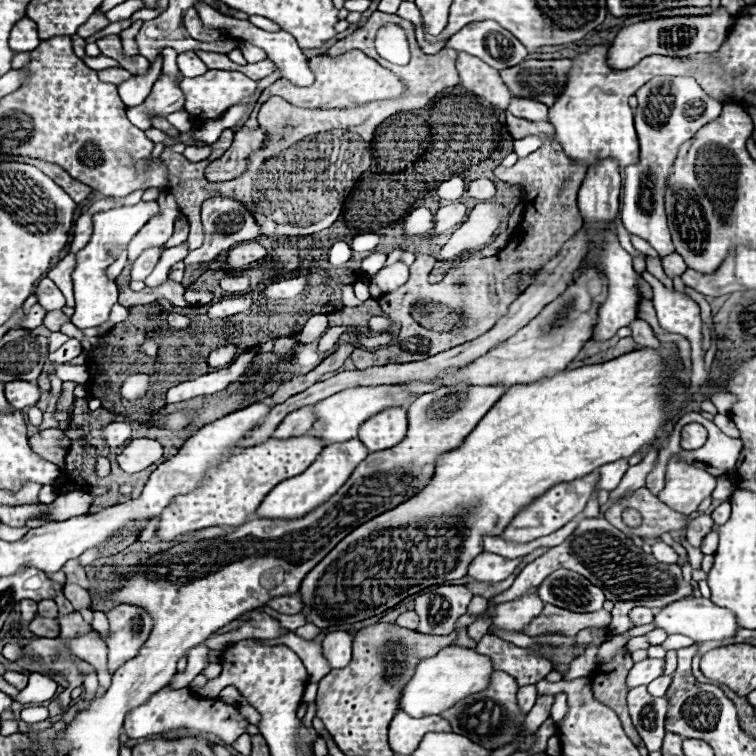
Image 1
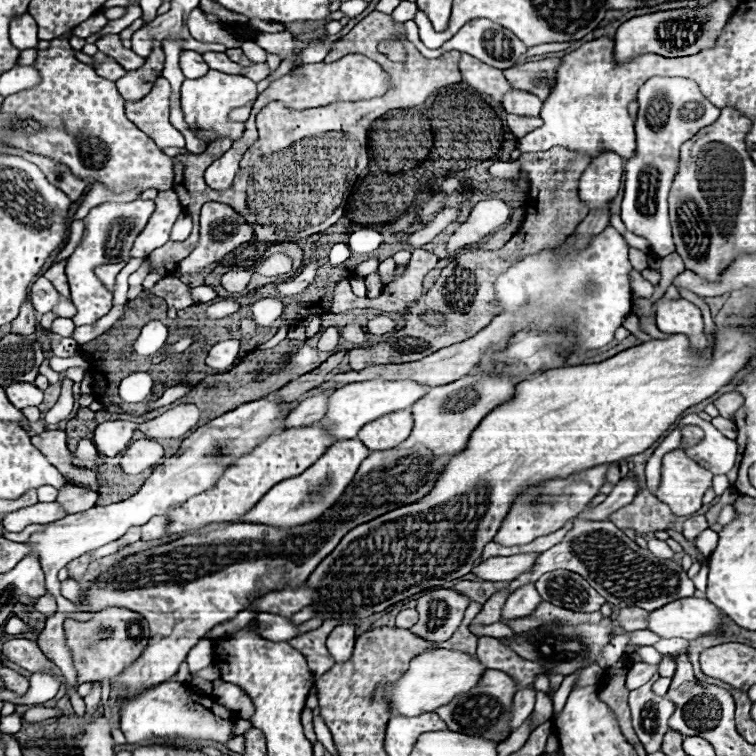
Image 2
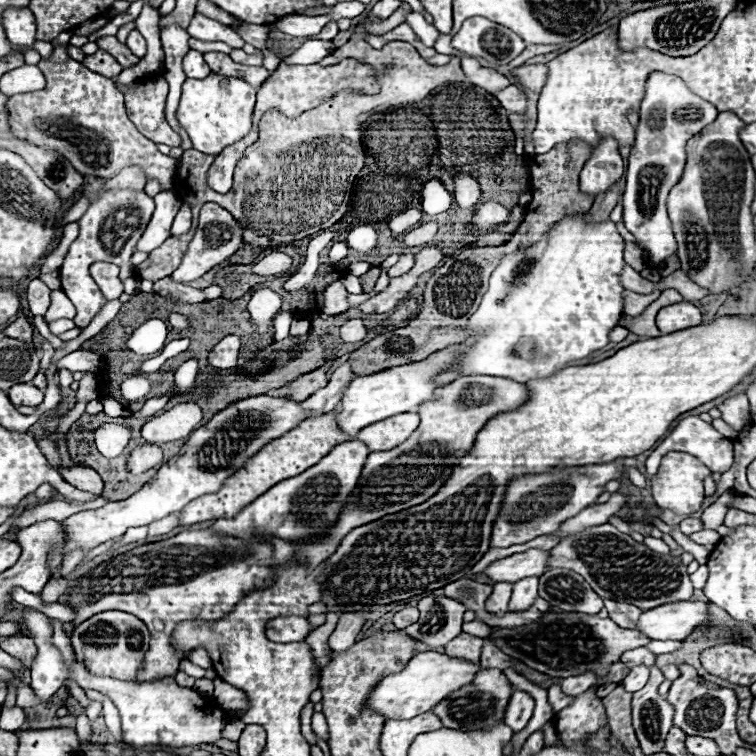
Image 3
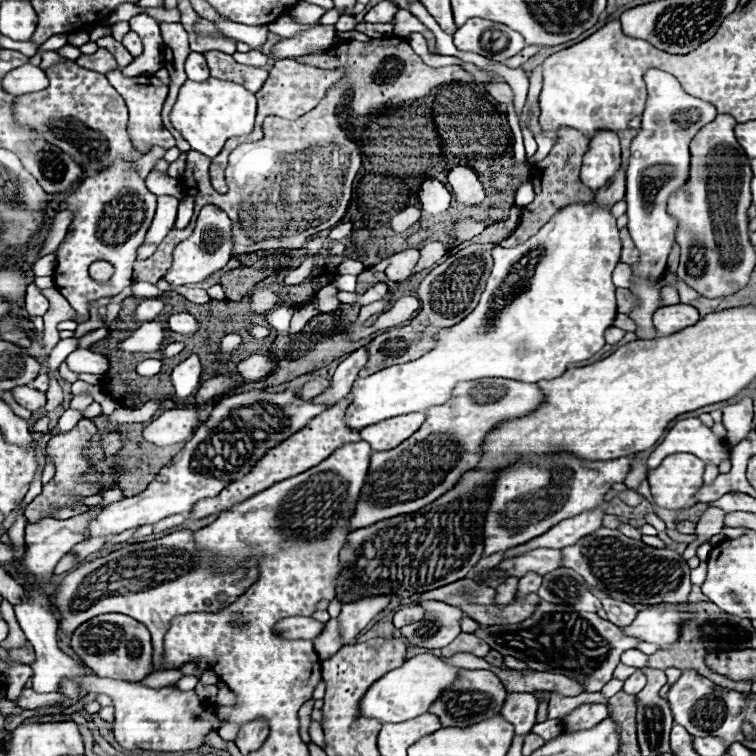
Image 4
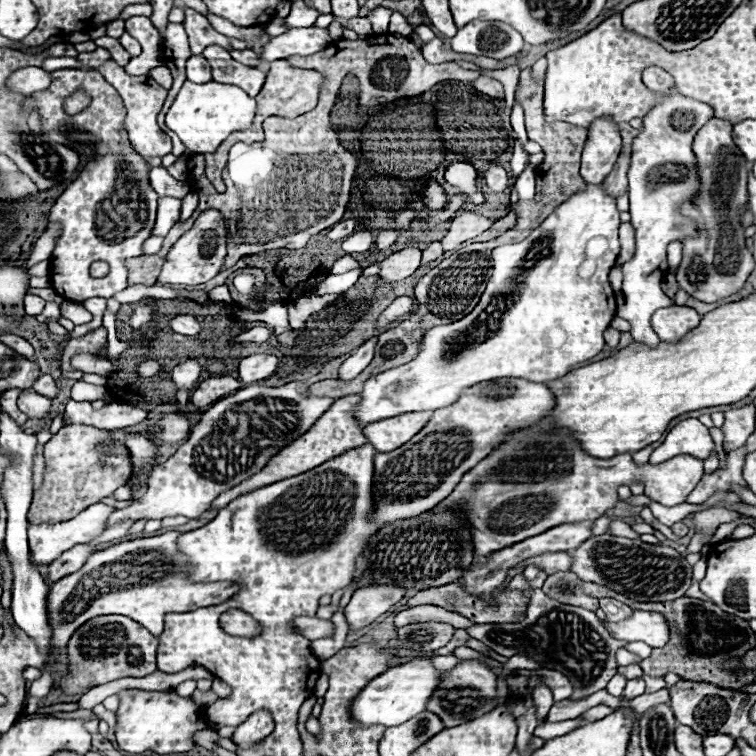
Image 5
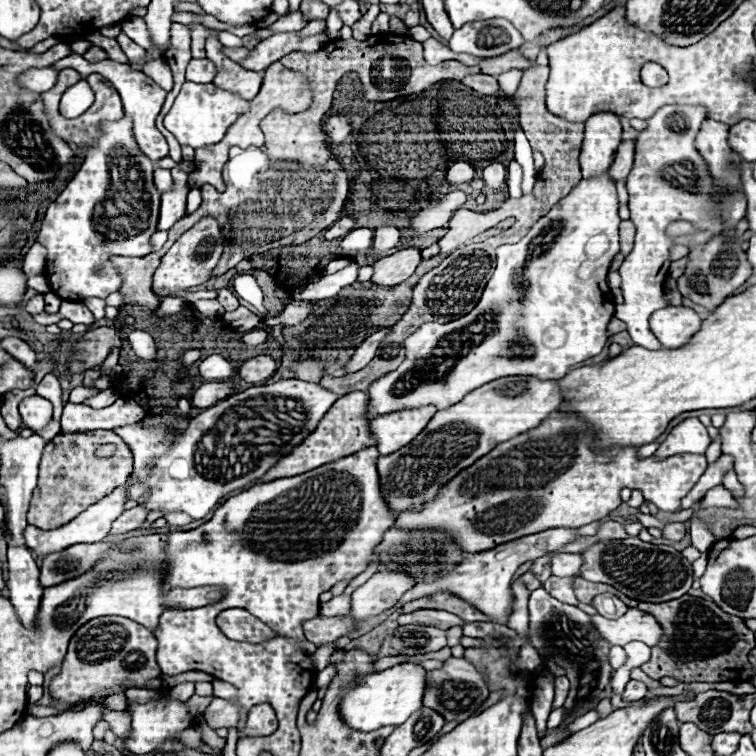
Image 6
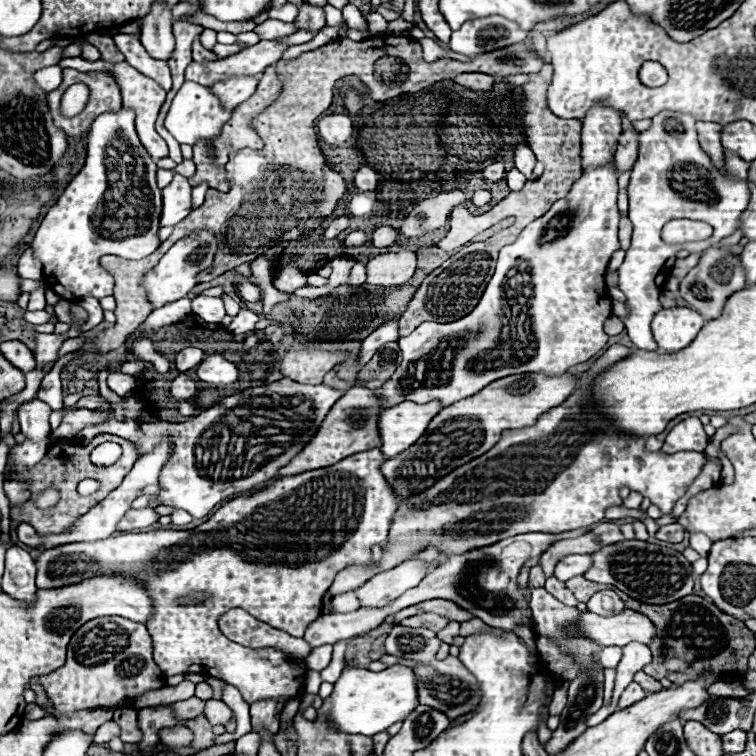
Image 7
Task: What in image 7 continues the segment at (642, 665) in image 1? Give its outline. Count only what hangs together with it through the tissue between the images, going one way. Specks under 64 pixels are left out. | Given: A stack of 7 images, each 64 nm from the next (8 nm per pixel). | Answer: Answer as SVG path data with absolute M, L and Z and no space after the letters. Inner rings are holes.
M632 682L632 684L622 692L620 702L618 702L618 708L628 708L628 706L632 706L634 702L638 702L638 700L642 700L642 698L646 698L646 692L642 690L640 684Z

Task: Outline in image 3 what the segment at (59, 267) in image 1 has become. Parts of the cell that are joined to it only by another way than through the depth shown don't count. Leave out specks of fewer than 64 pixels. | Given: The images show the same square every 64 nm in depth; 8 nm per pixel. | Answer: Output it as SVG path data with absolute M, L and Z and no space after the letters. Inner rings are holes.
M54 270L50 274L40 274L40 280L44 280L50 290L62 290L62 278L60 278L58 270Z

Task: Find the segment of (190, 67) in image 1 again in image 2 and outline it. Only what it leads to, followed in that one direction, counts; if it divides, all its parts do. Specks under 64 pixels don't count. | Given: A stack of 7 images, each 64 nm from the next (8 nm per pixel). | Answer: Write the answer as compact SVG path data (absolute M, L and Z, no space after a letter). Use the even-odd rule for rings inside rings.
M182 52L180 68L186 78L202 78L210 70L198 52Z

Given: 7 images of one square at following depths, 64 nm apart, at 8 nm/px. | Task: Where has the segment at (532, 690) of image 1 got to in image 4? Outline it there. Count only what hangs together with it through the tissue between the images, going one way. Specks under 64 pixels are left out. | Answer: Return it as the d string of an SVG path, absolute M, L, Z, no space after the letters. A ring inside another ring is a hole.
M514 692L508 694L502 708L502 716L510 720L510 724L514 724L516 734L528 734L536 722L536 708L538 700L534 698L534 694Z

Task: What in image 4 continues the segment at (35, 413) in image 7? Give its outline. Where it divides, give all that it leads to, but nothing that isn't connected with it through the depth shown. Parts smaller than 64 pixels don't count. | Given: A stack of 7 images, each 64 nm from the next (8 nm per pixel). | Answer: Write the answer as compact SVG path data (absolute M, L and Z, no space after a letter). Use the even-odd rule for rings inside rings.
M32 386L12 388L12 396L14 396L14 400L16 400L20 406L24 406L24 408L28 408L28 410L38 410L38 408L42 408L42 406L46 404L46 396L44 396L40 390L32 388Z

